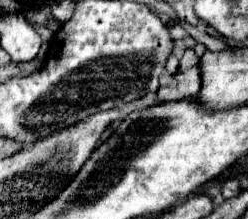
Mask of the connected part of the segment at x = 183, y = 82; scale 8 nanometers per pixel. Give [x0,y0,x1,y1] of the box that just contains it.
[157,67,201,101]

